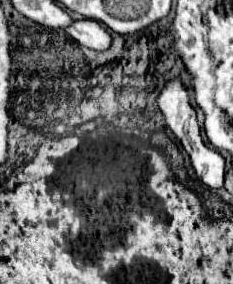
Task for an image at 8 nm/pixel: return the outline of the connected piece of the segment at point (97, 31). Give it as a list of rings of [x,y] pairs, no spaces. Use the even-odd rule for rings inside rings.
[[[78,20],[72,24],[72,28],[66,28],[66,34],[72,36],[78,44],[96,52],[104,52],[112,44],[112,36],[108,34],[108,30],[94,20]]]

